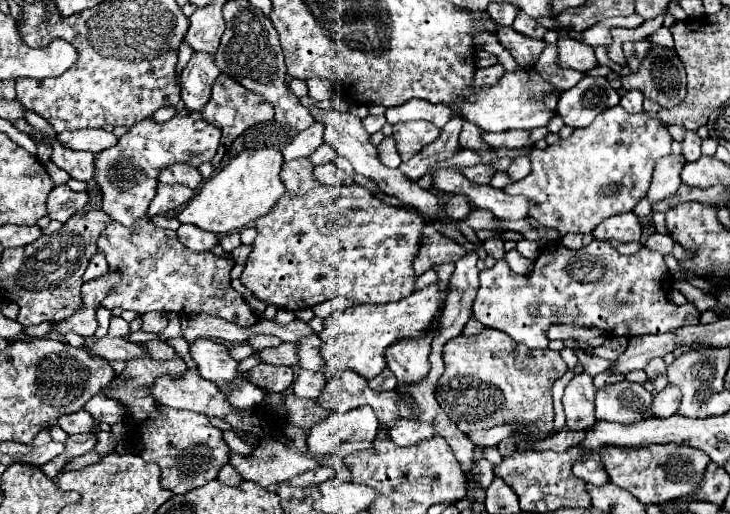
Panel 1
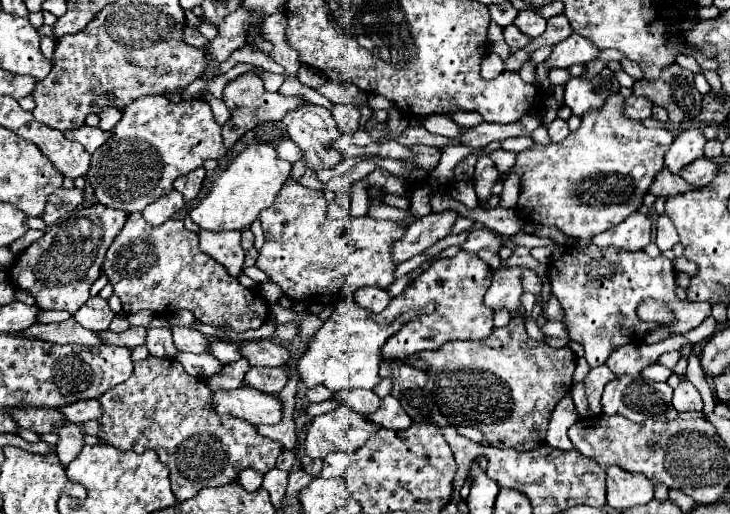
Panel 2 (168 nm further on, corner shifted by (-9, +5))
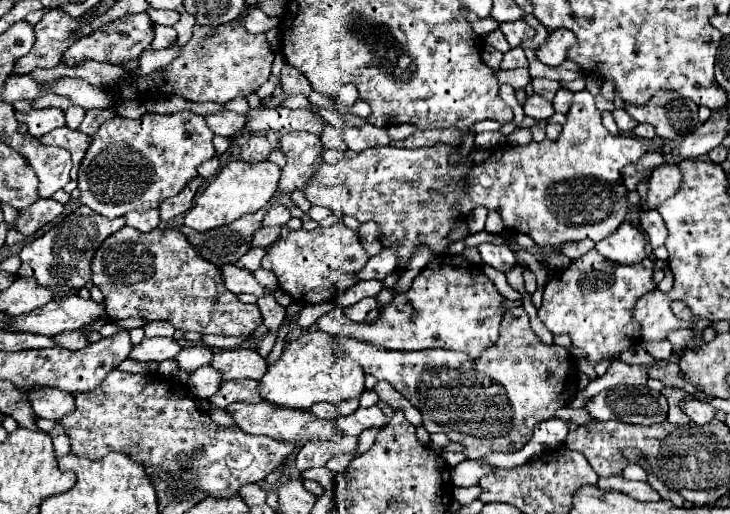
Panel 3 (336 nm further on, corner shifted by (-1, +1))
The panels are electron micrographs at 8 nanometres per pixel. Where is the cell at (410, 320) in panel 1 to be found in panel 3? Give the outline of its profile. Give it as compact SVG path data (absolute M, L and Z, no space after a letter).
M320 330L306 332L290 342L282 356L268 366L262 380L258 380L260 398L276 408L308 410L318 402L340 404L342 400L360 396L364 392L364 372L354 360L340 360L334 354L334 344L336 342Z

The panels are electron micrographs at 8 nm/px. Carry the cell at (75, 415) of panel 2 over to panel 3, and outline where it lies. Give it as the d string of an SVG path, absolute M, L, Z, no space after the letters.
M34 388L34 392L26 392L26 396L38 418L60 420L74 410L74 398L70 396L70 392L58 392L54 388Z

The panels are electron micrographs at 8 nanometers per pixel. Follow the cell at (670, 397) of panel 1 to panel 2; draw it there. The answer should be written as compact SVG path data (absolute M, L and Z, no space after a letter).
M680 376L680 384L674 390L672 404L678 412L696 412L702 410L702 398L698 390L692 386L692 382L686 376Z

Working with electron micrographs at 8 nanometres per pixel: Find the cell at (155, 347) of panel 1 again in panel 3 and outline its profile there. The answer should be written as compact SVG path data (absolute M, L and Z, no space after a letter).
M80 330L60 332L60 334L54 336L54 342L62 348L84 348L84 346L88 346L88 340Z

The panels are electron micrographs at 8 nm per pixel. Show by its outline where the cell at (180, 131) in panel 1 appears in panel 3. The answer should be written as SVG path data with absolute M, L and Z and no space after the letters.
M174 112L174 114L144 114L140 120L128 120L114 116L106 120L98 132L92 134L86 156L82 158L78 170L78 190L80 202L106 218L118 218L132 210L146 212L158 208L162 200L176 196L194 176L196 168L214 156L212 146L214 134L206 126L204 116L194 112Z

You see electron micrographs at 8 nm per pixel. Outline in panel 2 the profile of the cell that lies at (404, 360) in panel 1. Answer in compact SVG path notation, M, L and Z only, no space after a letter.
M458 252L452 258L440 258L432 262L418 276L418 280L412 282L412 286L408 286L400 296L396 296L388 304L386 310L378 314L378 322L380 320L390 322L394 316L400 316L402 312L408 310L418 310L426 306L426 302L430 300L438 302L432 314L422 314L416 320L410 320L396 336L386 340L382 348L384 360L396 360L396 362L410 364L418 370L426 370L426 362L422 358L414 360L420 352L436 350L450 340L484 340L486 336L490 336L494 328L492 326L494 312L482 302L484 292L490 286L490 278L492 278L492 270L476 254L470 252Z

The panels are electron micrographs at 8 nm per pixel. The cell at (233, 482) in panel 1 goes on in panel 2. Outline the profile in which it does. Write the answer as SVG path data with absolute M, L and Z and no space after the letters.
M246 470L246 472L240 472L238 476L238 482L246 488L246 490L258 490L262 486L262 480L264 480L264 474L262 472L254 472L254 470Z

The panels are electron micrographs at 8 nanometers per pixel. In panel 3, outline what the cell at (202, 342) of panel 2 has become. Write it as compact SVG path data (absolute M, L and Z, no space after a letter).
M144 338L138 346L130 350L130 360L138 362L162 362L162 360L172 360L182 348L178 346L176 340L170 338Z

